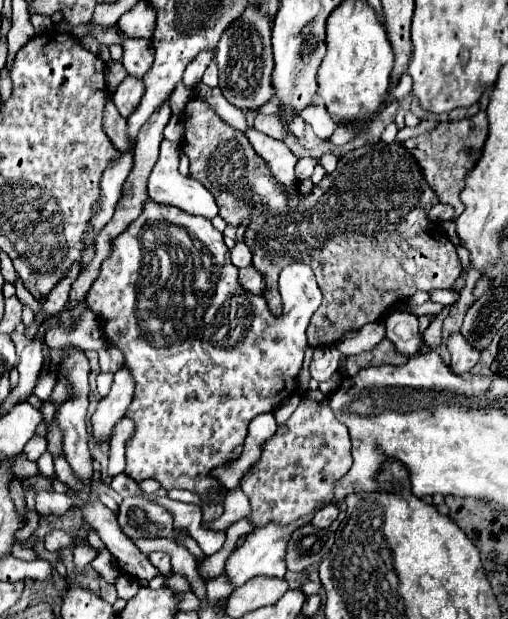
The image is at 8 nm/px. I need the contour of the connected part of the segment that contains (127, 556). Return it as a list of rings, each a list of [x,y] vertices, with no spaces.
[[[91,497],[89,503],[83,507],[83,517],[89,525],[93,525],[93,529],[97,531],[97,535],[101,537],[101,541],[105,543],[105,547],[109,549],[109,553],[117,559],[117,565],[121,567],[123,573],[137,577],[139,581],[151,581],[153,577],[161,575],[157,567],[151,565],[151,561],[147,559],[147,555],[143,555],[121,531],[117,517],[113,511],[109,511],[99,499]]]

